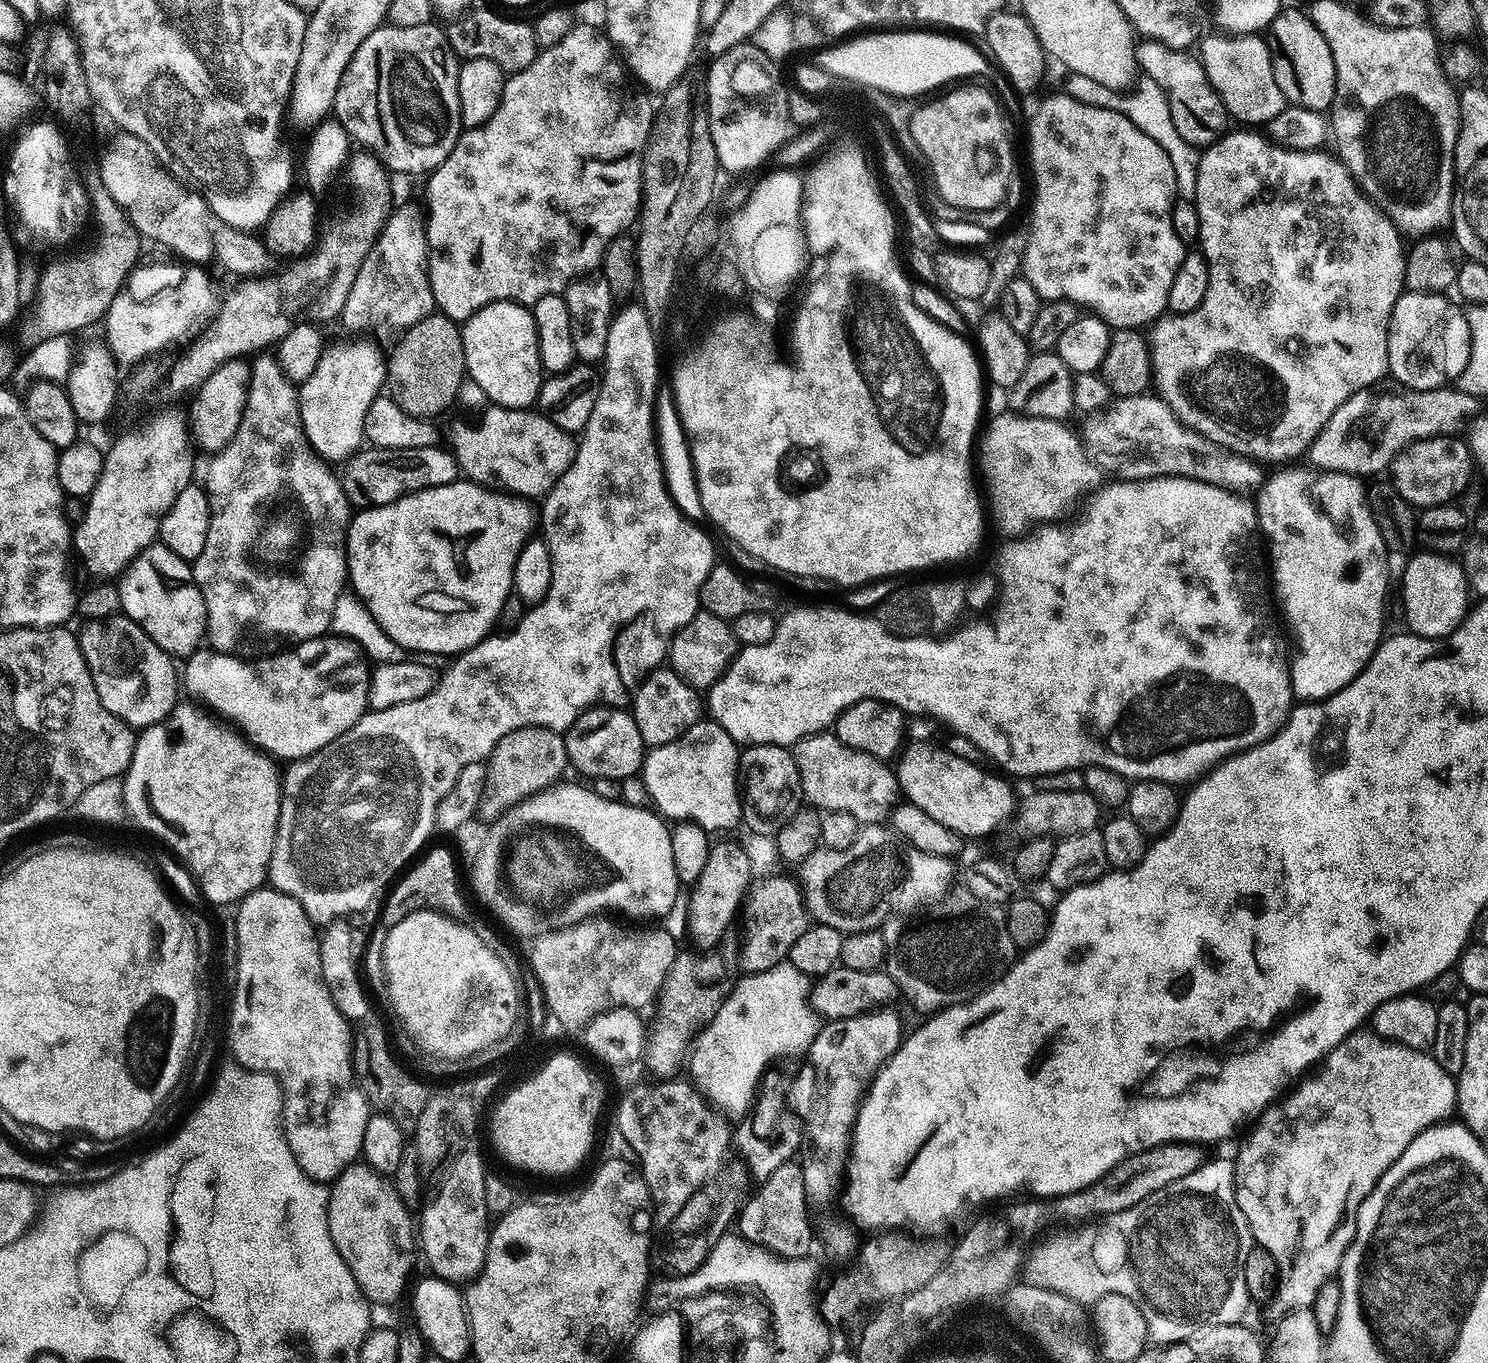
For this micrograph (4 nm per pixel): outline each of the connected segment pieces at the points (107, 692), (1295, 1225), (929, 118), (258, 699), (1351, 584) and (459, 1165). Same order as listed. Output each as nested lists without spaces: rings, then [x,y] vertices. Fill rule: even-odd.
[[[117,614],[108,620],[89,620],[78,632],[80,649],[88,663],[98,698],[133,730],[143,730],[162,722],[178,703],[178,668],[173,657],[153,642],[136,621]]]
[[[1357,1030],[1350,1033],[1334,1051],[1324,1057],[1322,1067],[1319,1069],[1321,1072],[1317,1076],[1309,1075],[1307,1078],[1301,1079],[1283,1099],[1273,1104],[1271,1108],[1267,1108],[1260,1119],[1251,1125],[1252,1133],[1245,1138],[1244,1145],[1241,1146],[1240,1153],[1236,1156],[1236,1164],[1234,1160],[1238,1210],[1242,1210],[1242,1214],[1246,1214],[1246,1222],[1252,1231],[1253,1241],[1259,1247],[1266,1249],[1274,1258],[1274,1262],[1278,1262],[1280,1281],[1276,1287],[1274,1304],[1275,1307],[1280,1307],[1281,1313],[1312,1307],[1314,1298],[1318,1298],[1320,1287],[1333,1279],[1340,1271],[1340,1264],[1356,1233],[1356,1215],[1362,1202],[1370,1194],[1370,1190],[1374,1190],[1374,1186],[1378,1186],[1382,1174],[1386,1174],[1386,1170],[1390,1170],[1390,1166],[1394,1166],[1394,1162],[1398,1162],[1402,1150],[1406,1150],[1406,1146],[1410,1146],[1410,1142],[1414,1142],[1414,1138],[1418,1138],[1418,1134],[1422,1134],[1422,1130],[1433,1128],[1435,1124],[1447,1121],[1451,1117],[1448,1115],[1451,1112],[1453,1115],[1457,1111],[1456,1080],[1450,1074],[1446,1074],[1446,1070],[1442,1070],[1442,1066],[1438,1066],[1438,1062],[1432,1055],[1427,1051],[1406,1048],[1401,1044],[1389,1044],[1381,1036],[1377,1036],[1375,1031],[1364,1031]]]
[[[956,86],[940,95],[932,98],[937,100],[932,100],[929,104],[920,104],[915,109],[909,126],[916,144],[915,151],[924,155],[924,160],[932,171],[937,194],[945,200],[949,209],[958,208],[964,214],[1003,205],[1008,183],[1012,180],[1012,140],[1008,137],[1008,124],[1004,121],[1004,112],[1000,109],[999,102],[992,97],[991,91],[975,86]]]
[[[335,634],[316,636],[313,640],[301,640],[289,648],[292,648],[289,652],[280,652],[277,656],[264,656],[261,660],[243,660],[240,654],[197,650],[183,661],[183,691],[185,688],[193,696],[189,696],[193,701],[201,705],[209,704],[204,706],[211,709],[217,717],[225,716],[220,718],[239,729],[253,748],[280,762],[306,758],[322,750],[322,746],[334,742],[334,738],[350,730],[350,726],[354,726],[354,722],[361,720],[365,712],[369,711],[370,670],[368,666],[364,666],[365,657],[361,649],[351,640]]]
[[[1308,468],[1288,470],[1278,476],[1271,475],[1264,487],[1255,493],[1254,503],[1259,531],[1267,541],[1270,584],[1279,611],[1282,616],[1284,611],[1296,639],[1296,648],[1300,651],[1291,657],[1288,670],[1292,695],[1300,702],[1327,700],[1367,666],[1385,635],[1384,599],[1388,596],[1388,568],[1384,565],[1386,549],[1378,522],[1374,522],[1374,514],[1368,505],[1365,481],[1345,472],[1320,472],[1317,475]]]
[[[468,1146],[453,1157],[443,1169],[444,1177],[436,1193],[427,1197],[418,1212],[418,1248],[432,1267],[431,1275],[457,1286],[475,1280],[484,1268],[488,1249],[490,1213],[486,1206],[486,1178],[489,1173],[484,1169],[483,1158],[473,1148]]]

